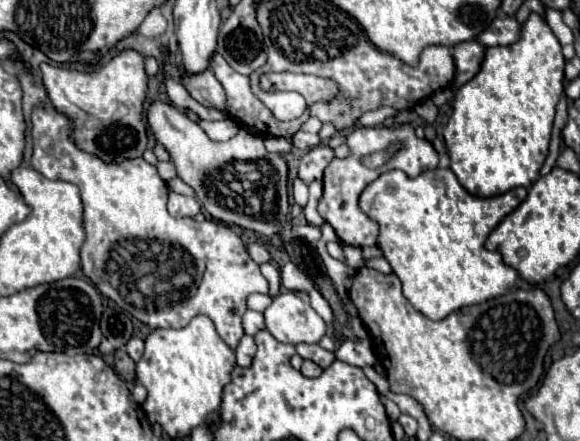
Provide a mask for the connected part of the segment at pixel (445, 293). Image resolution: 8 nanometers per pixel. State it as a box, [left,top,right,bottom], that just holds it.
[360,169,520,319]

